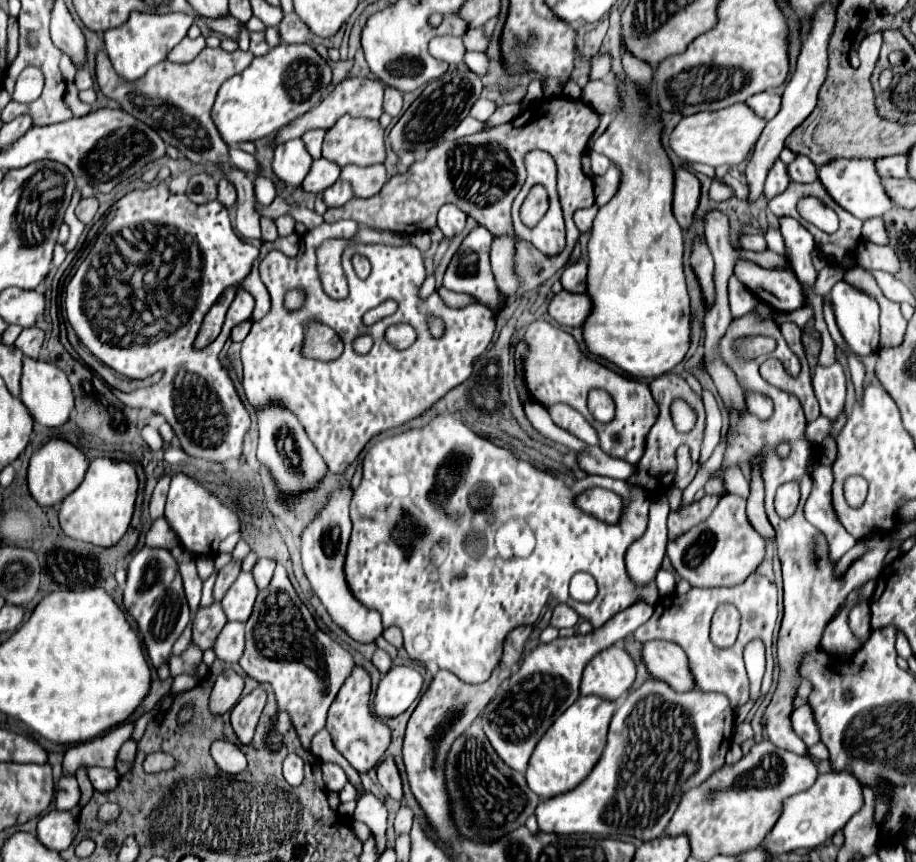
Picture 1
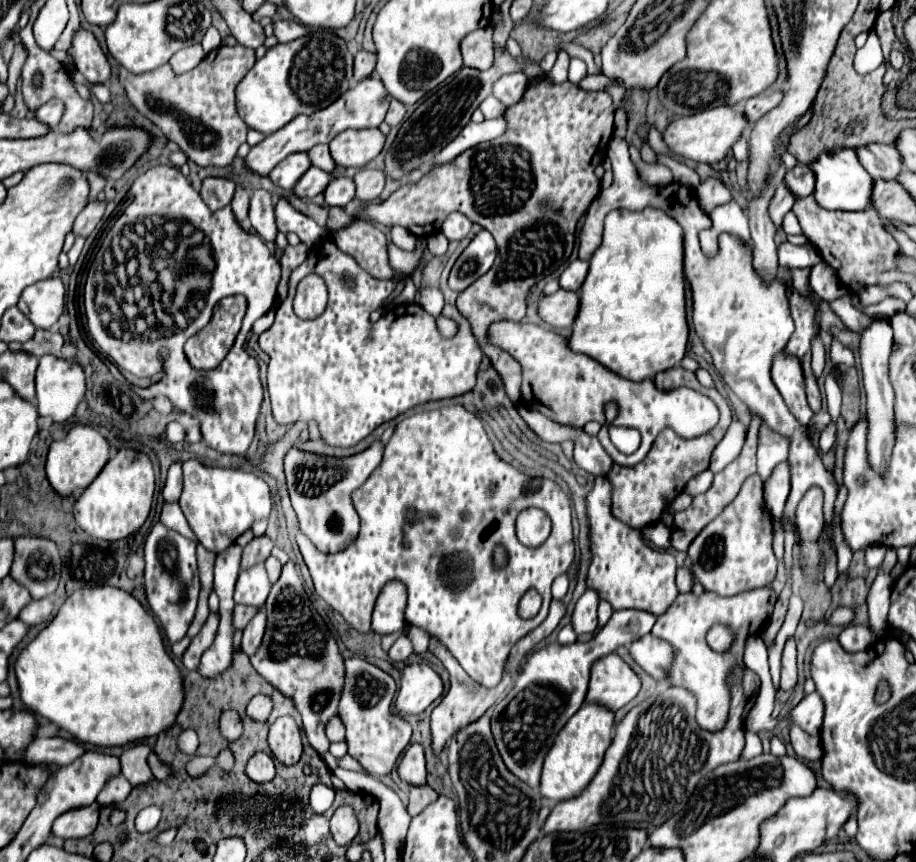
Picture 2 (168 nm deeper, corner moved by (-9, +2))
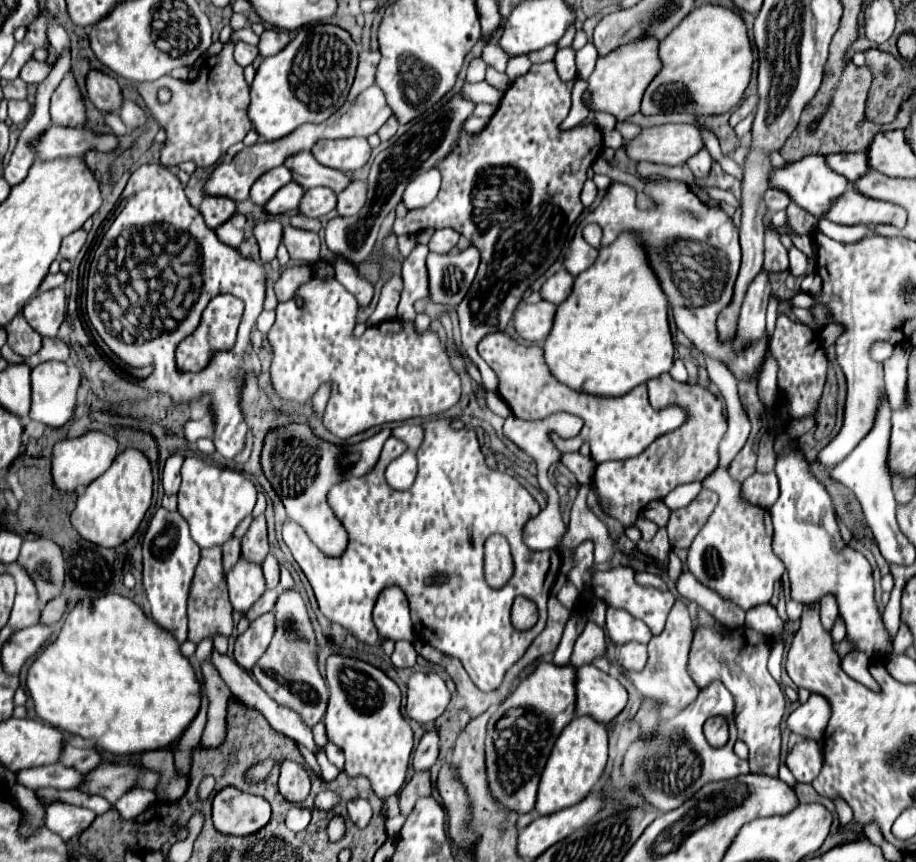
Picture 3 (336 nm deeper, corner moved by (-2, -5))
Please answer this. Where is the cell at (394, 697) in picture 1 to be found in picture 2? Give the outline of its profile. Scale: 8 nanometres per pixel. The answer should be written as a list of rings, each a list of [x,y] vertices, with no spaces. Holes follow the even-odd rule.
[[[408,664],[402,672],[402,684],[396,696],[396,710],[402,716],[422,714],[444,692],[442,678],[428,664]]]

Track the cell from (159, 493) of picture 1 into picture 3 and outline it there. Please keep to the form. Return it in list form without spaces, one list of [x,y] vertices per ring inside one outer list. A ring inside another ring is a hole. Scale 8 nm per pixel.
[[[173,455],[167,459],[165,469],[163,469],[163,479],[161,479],[165,495],[177,495],[179,483],[181,483],[181,475],[179,475],[181,463],[183,463],[183,457],[179,457],[179,455]]]

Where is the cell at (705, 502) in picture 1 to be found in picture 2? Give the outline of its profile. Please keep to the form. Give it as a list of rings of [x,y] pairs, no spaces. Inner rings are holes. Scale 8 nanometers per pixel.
[[[750,412],[750,416],[752,416],[752,422],[750,422],[750,426],[748,426],[748,438],[746,438],[746,444],[744,444],[740,456],[738,456],[728,468],[724,468],[720,474],[714,476],[714,482],[712,482],[710,490],[706,490],[706,492],[700,494],[700,496],[694,496],[692,504],[690,504],[686,510],[676,512],[676,516],[674,516],[674,526],[672,526],[672,548],[676,548],[676,550],[686,550],[686,548],[690,546],[690,542],[702,532],[702,528],[704,528],[710,520],[714,520],[714,518],[726,508],[726,504],[738,494],[740,484],[744,482],[744,478],[756,474],[756,446],[758,446],[758,430],[760,430],[762,422],[760,422],[758,416],[754,416],[754,412]]]

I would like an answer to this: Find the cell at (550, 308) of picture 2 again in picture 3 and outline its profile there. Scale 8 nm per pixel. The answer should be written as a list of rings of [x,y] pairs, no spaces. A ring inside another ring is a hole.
[[[547,301],[535,305],[523,305],[515,311],[515,329],[517,333],[533,343],[543,343],[549,337],[549,331],[555,321],[557,307]]]

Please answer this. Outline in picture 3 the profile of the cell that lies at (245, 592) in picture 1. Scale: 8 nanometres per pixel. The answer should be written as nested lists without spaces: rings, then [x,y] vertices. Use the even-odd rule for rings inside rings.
[[[239,559],[237,565],[227,575],[227,587],[233,611],[245,613],[265,593],[265,579],[261,565]]]

